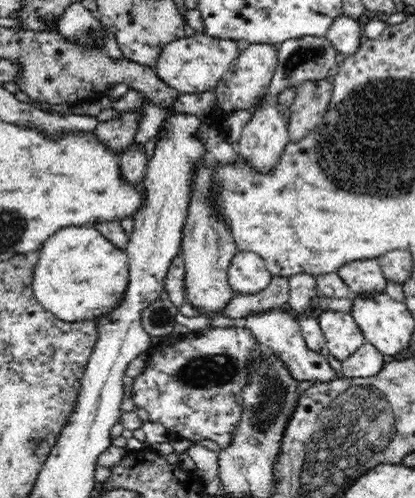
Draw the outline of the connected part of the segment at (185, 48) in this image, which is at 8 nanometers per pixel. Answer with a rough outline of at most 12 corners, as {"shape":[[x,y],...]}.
{"shape":[[199,31],[169,42],[153,68],[181,93],[214,89],[231,72],[235,40]]}

